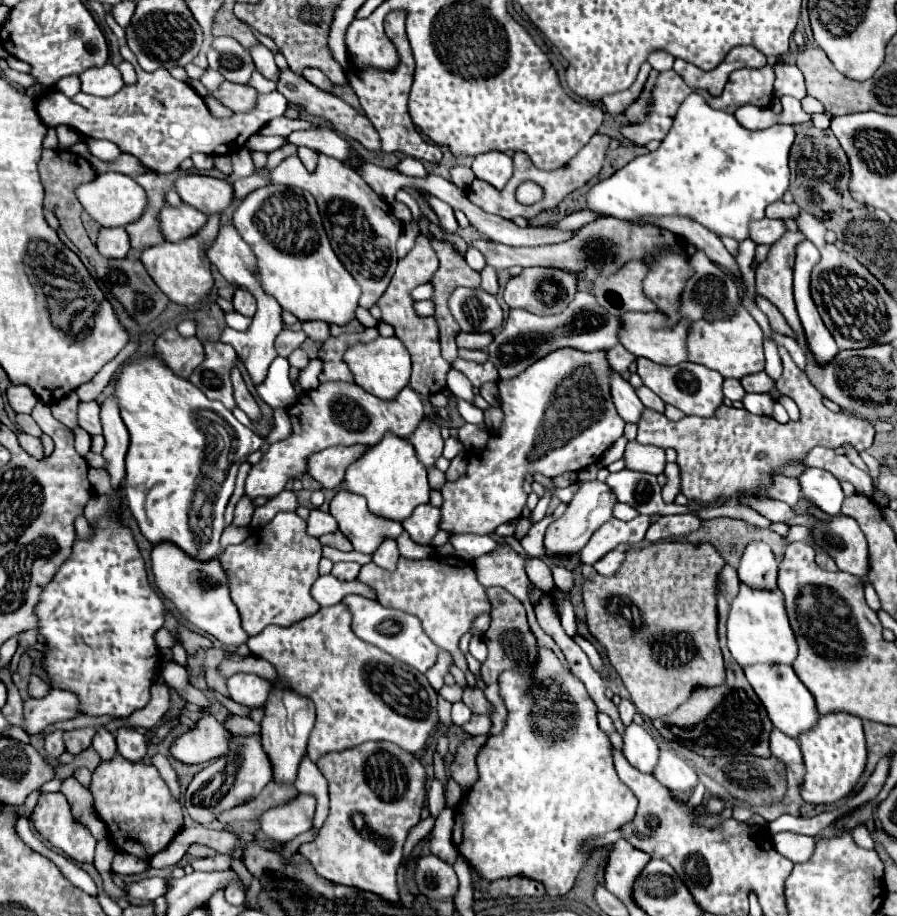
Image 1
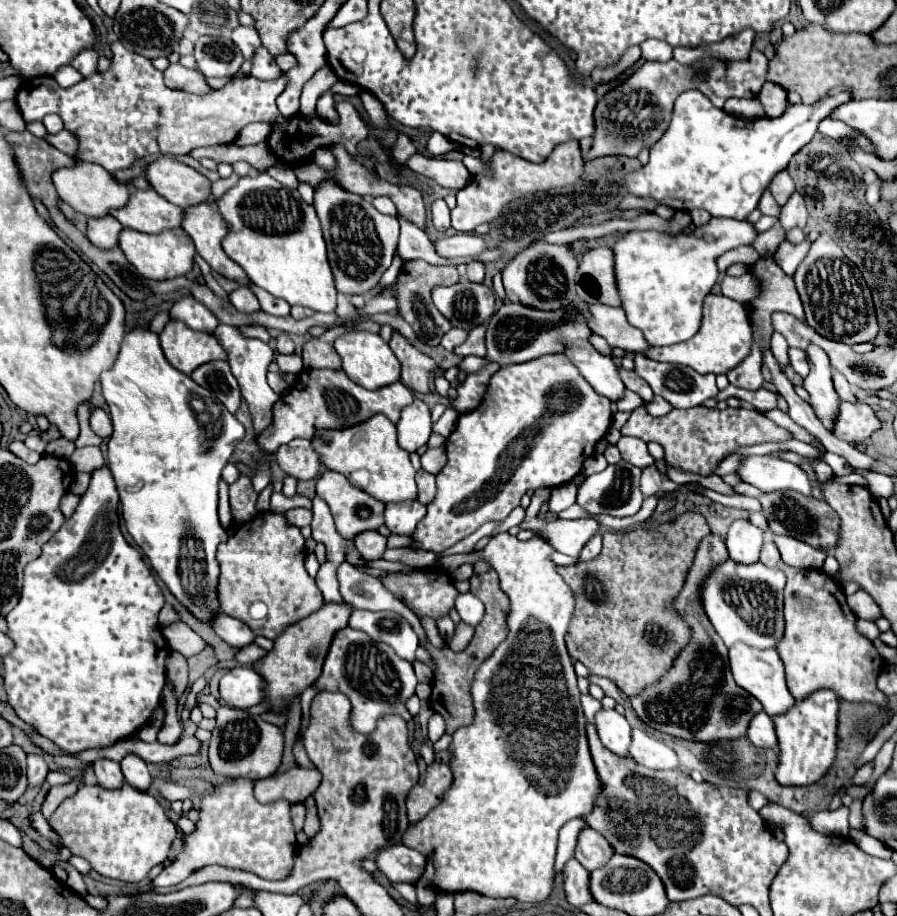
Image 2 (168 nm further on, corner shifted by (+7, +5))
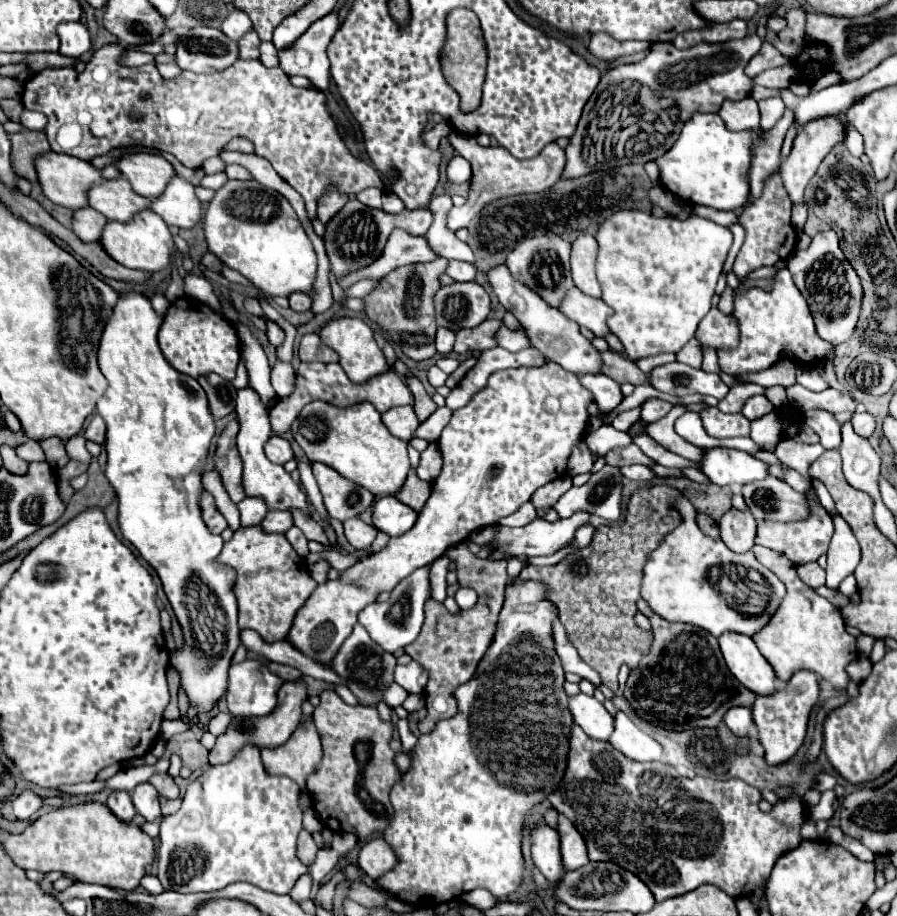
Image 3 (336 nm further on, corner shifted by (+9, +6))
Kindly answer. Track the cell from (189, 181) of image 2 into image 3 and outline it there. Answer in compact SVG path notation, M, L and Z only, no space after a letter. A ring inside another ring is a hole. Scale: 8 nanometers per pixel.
M132 152L116 160L116 168L130 182L132 190L144 198L156 198L164 192L170 178L176 174L170 162L158 154Z

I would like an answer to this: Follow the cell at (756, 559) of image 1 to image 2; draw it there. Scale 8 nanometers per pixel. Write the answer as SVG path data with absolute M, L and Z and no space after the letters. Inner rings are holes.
M734 521L726 535L726 547L730 559L742 565L752 565L760 561L762 541L764 533L758 527L754 527L750 521Z

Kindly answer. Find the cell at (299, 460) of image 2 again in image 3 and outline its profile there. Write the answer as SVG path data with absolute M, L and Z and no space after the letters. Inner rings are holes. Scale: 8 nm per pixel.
M274 434L270 436L264 452L266 452L266 458L270 462L274 462L274 464L284 464L284 462L288 462L288 460L294 458L290 442L284 440L284 438L280 438L280 436L274 436Z

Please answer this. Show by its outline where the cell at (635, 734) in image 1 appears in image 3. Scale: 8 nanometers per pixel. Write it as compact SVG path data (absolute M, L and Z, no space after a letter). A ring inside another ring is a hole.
M582 692L576 696L568 696L568 708L574 716L574 724L578 724L590 738L610 738L614 730L614 718L594 696L586 696Z

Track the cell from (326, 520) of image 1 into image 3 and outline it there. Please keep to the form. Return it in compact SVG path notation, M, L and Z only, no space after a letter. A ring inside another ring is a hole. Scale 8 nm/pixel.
M272 510L272 512L268 512L264 516L264 520L260 522L260 528L264 532L282 532L284 534L292 524L294 522L292 522L292 514L290 512L276 512L276 510Z

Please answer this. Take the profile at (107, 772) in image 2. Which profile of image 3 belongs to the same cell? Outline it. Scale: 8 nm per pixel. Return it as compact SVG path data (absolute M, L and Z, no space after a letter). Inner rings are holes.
M122 790L112 792L106 806L110 808L110 812L114 812L114 816L118 816L118 820L122 820L126 824L130 820L134 820L134 816L136 816L136 808L134 808L128 792L122 792Z

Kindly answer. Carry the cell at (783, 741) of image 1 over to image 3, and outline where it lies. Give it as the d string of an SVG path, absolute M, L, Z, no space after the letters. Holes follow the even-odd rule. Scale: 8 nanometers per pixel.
M730 708L724 716L724 724L736 734L736 736L746 736L752 722L752 710L750 708Z

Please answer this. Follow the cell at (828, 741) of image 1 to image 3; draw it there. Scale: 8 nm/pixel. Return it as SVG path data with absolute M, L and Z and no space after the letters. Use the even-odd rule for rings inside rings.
M794 672L794 676L788 680L788 684L772 694L756 696L752 704L752 720L756 724L760 744L764 746L764 758L770 766L776 766L780 762L790 760L796 750L802 746L806 736L806 724L808 714L812 706L818 702L818 676L814 672Z

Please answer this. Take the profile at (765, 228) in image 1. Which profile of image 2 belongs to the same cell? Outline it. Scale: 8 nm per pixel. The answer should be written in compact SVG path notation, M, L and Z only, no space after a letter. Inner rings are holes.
M712 219L692 233L676 237L658 231L624 233L616 245L616 283L628 323L638 327L650 345L674 345L690 339L700 327L702 301L718 277L716 257L740 245L752 245L758 231L740 219Z

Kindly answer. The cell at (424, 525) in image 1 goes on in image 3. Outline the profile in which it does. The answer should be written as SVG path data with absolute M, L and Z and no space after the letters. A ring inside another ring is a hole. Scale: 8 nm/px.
M384 496L374 502L372 524L376 530L388 536L402 536L414 526L416 518L418 514L410 506L396 500L394 496Z

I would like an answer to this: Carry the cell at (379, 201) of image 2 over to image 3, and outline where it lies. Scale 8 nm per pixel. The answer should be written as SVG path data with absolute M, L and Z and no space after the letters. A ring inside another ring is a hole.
M368 188L368 190L362 190L362 192L356 194L356 198L358 198L362 204L372 206L372 208L380 208L380 206L382 206L380 196L382 196L382 190L378 190L378 188Z

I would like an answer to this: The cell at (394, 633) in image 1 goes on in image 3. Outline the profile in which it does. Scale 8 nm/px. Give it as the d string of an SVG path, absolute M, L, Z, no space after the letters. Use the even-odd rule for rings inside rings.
M424 566L424 568L418 568L416 572L412 572L408 578L404 578L392 590L392 594L386 602L368 604L358 614L358 622L368 630L370 638L378 646L382 646L386 652L394 654L396 650L414 642L416 636L420 634L420 628L424 624L424 604L426 604L428 596L430 596L430 570L428 570L428 566Z

